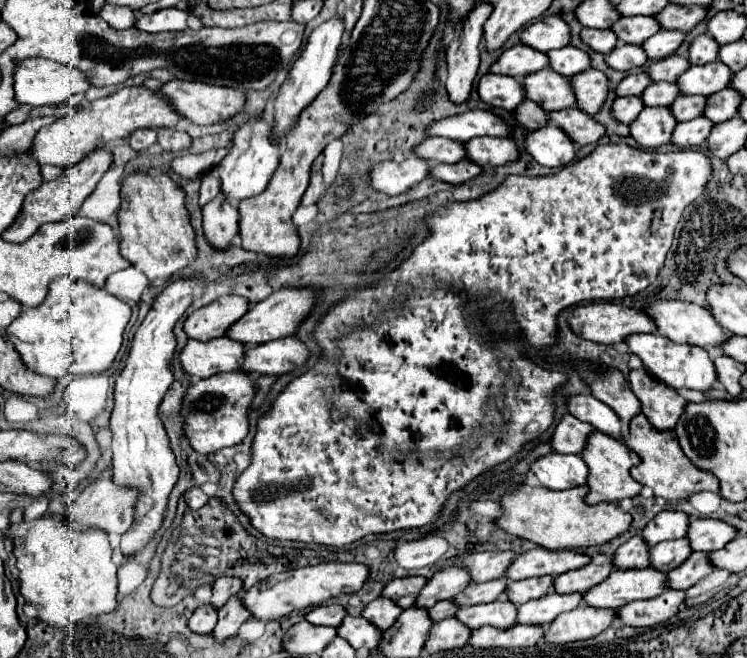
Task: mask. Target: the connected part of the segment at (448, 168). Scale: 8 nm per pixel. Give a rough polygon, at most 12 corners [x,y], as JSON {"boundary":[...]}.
{"boundary":[[461,159],[453,165],[433,165],[431,175],[461,185],[483,171]]}

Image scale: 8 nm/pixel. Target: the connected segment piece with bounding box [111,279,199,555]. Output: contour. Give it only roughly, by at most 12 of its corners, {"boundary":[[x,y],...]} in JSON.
{"boundary":[[171,281],[115,383],[115,481],[139,489],[121,551],[161,527],[179,477],[159,405],[175,323],[199,281]]}

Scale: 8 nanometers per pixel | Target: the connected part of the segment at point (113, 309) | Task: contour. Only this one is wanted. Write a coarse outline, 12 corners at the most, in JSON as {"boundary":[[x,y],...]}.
{"boundary":[[57,277],[7,337],[25,367],[107,371],[131,307]]}

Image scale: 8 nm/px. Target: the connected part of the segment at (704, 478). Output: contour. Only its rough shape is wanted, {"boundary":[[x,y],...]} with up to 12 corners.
{"boundary":[[635,415],[621,439],[641,463],[631,477],[675,501],[719,491],[697,469],[673,431]]}

